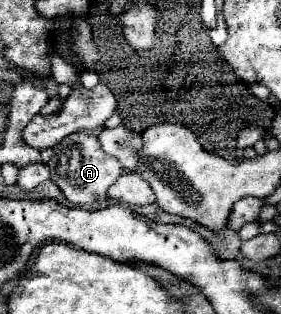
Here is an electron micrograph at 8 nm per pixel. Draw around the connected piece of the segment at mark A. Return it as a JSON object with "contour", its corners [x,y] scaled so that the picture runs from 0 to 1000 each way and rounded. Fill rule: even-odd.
{"contour":[[[317,424],[246,430],[210,462],[196,462],[167,525],[181,538],[181,570],[203,583],[203,596],[224,608],[224,621],[260,653],[331,646],[338,634],[374,634],[381,627],[381,602],[431,557],[423,519],[409,519],[409,506],[395,506],[352,468],[352,443],[338,443],[338,430],[317,430]]]}

